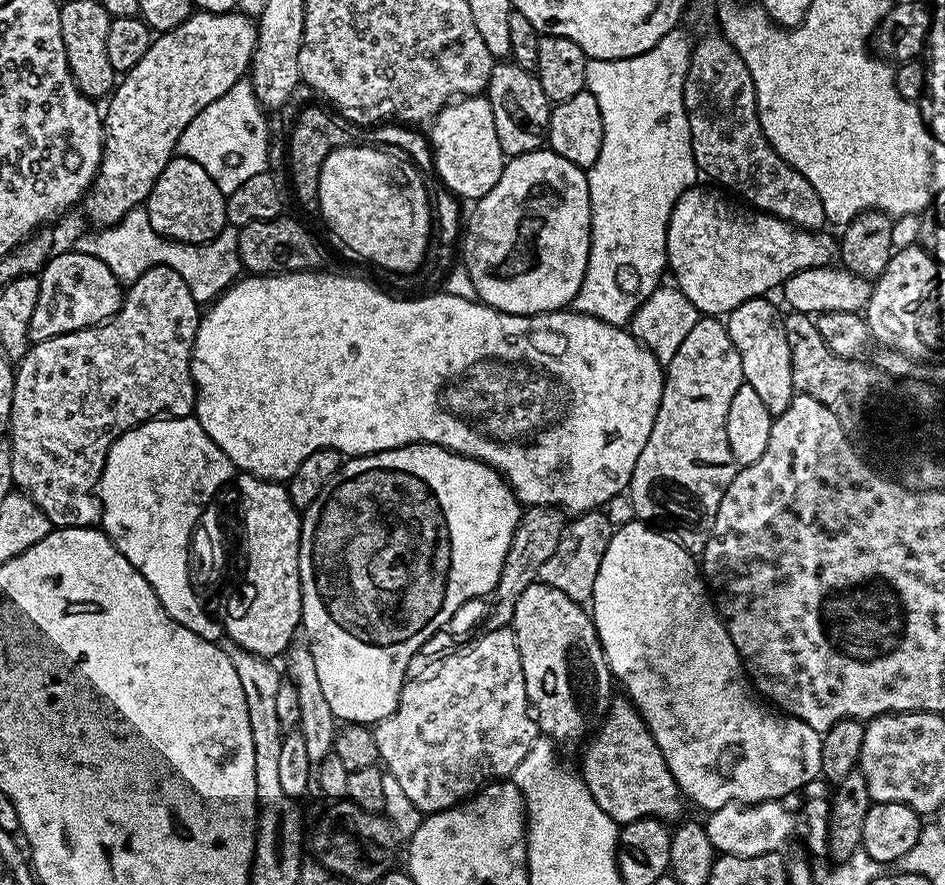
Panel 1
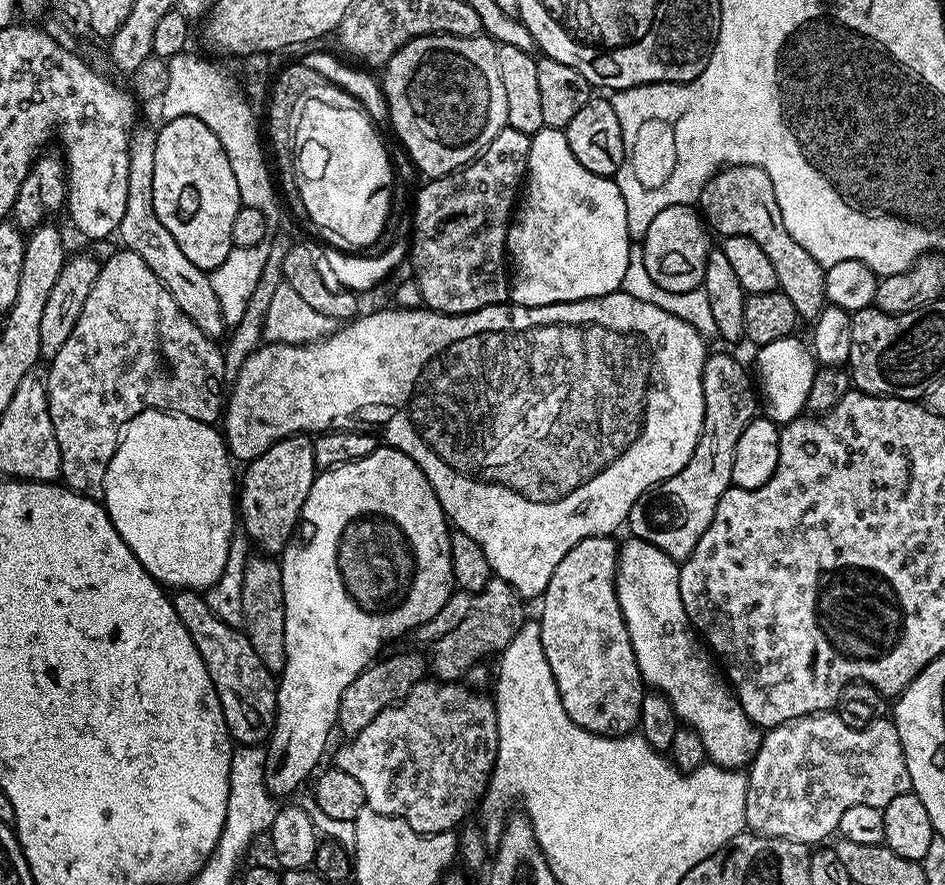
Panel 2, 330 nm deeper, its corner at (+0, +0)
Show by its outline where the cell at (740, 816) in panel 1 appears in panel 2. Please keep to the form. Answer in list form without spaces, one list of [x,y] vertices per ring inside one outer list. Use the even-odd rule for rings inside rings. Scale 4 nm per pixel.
[[[831,711],[803,716],[789,724],[767,729],[746,775],[745,825],[757,836],[786,838],[809,846],[827,841],[824,839],[836,832],[838,818],[842,818],[850,806],[865,804],[882,810],[894,802],[898,794],[912,791],[910,770],[906,770],[906,754],[902,754],[902,742],[891,719],[879,720],[865,728],[851,728]]]

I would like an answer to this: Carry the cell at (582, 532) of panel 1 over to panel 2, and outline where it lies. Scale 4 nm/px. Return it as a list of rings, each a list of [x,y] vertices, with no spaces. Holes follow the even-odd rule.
[[[491,579],[488,585],[480,592],[453,591],[451,598],[430,618],[421,628],[417,628],[414,636],[420,639],[419,647],[428,648],[427,659],[430,661],[430,672],[435,679],[445,682],[456,682],[461,679],[475,664],[487,661],[487,656],[503,652],[505,646],[518,634],[520,628],[525,627],[524,604],[522,597],[515,592],[504,580]]]

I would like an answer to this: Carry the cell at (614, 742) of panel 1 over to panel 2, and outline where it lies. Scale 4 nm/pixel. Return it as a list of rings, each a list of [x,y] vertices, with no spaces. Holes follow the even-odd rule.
[[[612,536],[582,538],[582,542],[578,542],[578,546],[574,546],[562,562],[558,562],[542,597],[544,609],[540,612],[538,625],[542,650],[546,654],[546,662],[550,662],[566,714],[570,714],[578,726],[599,736],[629,735],[639,725],[640,707],[646,691],[616,593],[618,544],[614,541]]]

